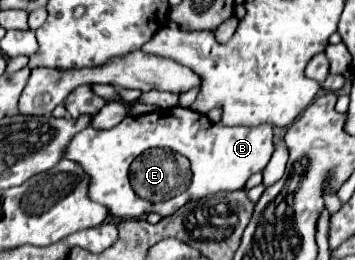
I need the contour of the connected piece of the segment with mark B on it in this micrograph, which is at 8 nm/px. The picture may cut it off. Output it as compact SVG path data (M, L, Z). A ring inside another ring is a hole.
M184 107L158 109L148 115L130 115L116 127L106 131L96 131L92 127L80 131L64 151L64 159L78 163L90 177L88 197L104 207L108 207L112 217L142 217L150 211L170 217L188 201L202 199L218 191L242 189L250 175L262 171L270 161L274 151L272 145L272 125L258 127L226 127L222 123L212 123L206 115ZM148 149L168 149L184 155L190 161L192 179L190 185L180 193L174 193L162 201L144 201L136 195L130 185L130 163Z

